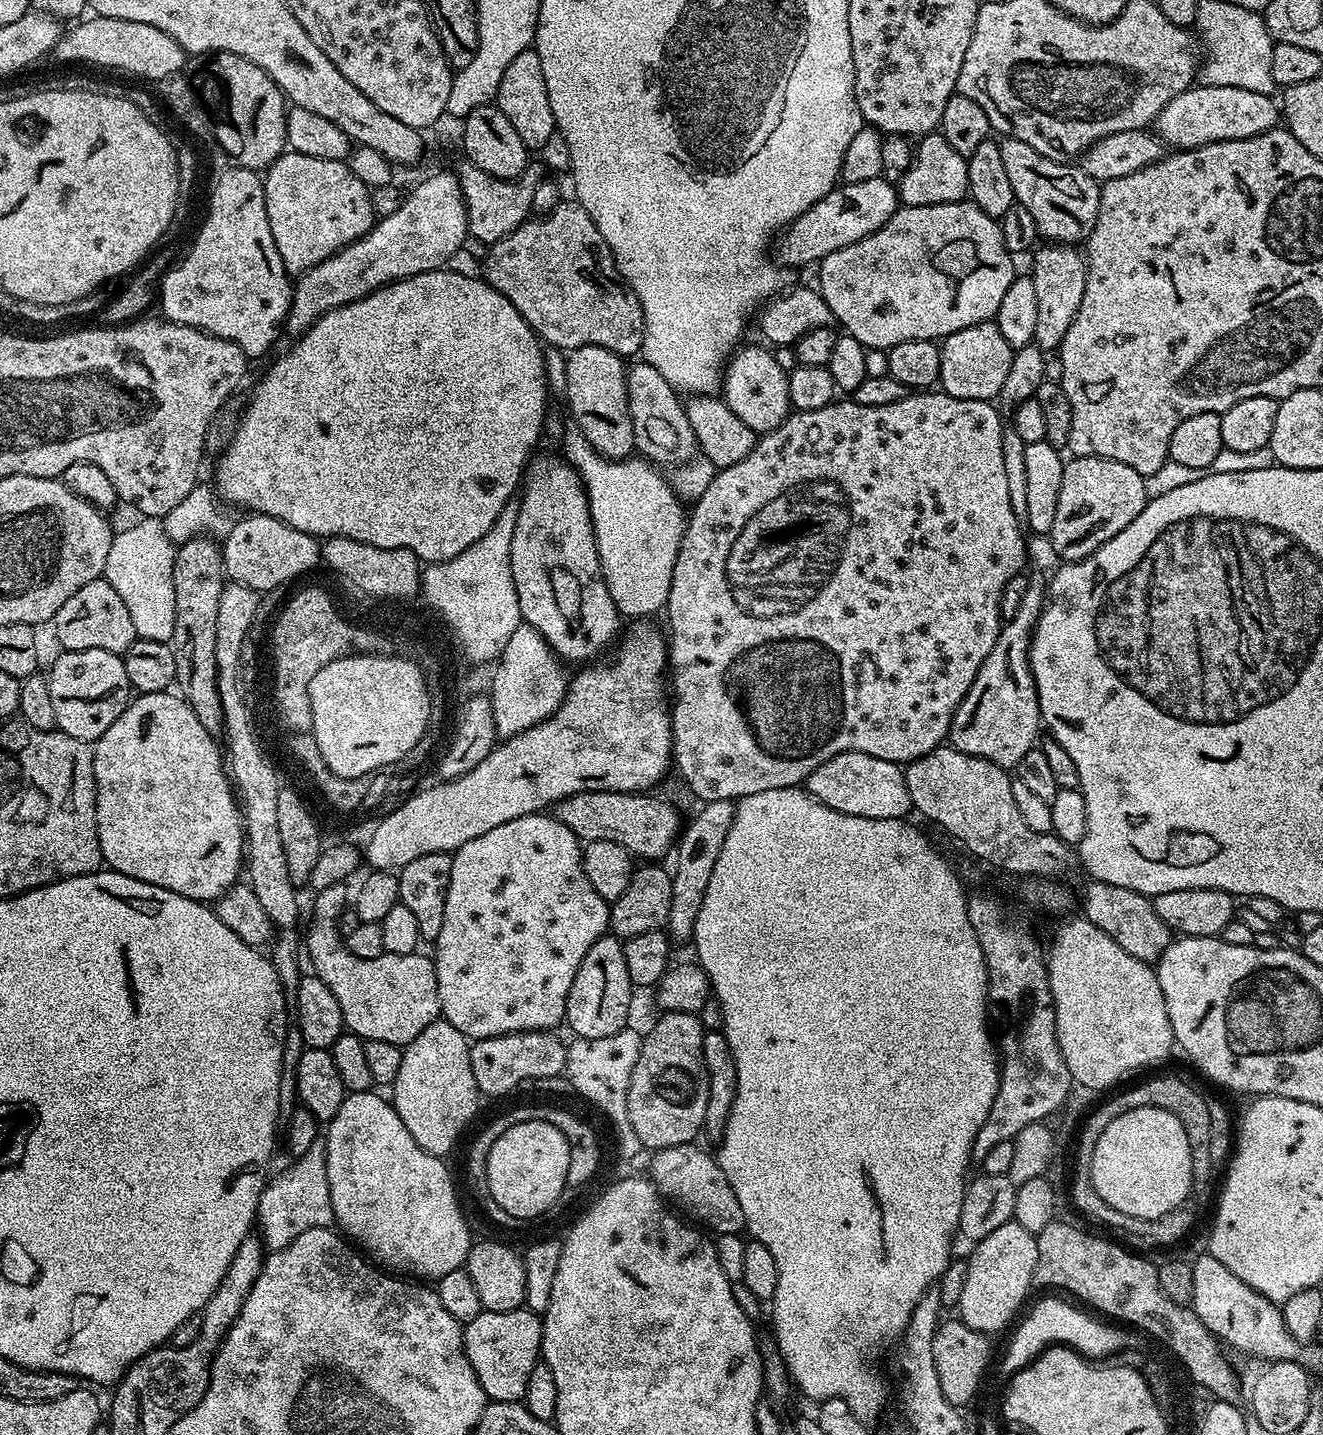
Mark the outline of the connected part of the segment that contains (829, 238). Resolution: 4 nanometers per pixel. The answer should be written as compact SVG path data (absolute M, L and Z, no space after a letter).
M883 175L866 182L841 183L783 229L779 237L780 256L788 264L819 265L834 250L842 250L842 246L850 246L886 226L897 207L897 189Z

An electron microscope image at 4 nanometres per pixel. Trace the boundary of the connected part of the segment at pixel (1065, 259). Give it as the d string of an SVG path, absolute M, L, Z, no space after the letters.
M1051 242L1043 246L1037 247L1031 257L1033 260L1030 275L1038 301L1038 322L1034 325L1034 343L1046 354L1052 354L1059 349L1062 338L1066 338L1066 330L1070 330L1078 314L1078 306L1082 306L1088 265L1085 257L1081 253L1080 256L1076 253L1075 247Z

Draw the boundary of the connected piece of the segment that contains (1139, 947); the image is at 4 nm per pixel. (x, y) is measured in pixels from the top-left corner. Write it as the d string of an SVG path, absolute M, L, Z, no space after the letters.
M1093 879L1087 883L1084 888L1083 919L1098 926L1102 934L1110 934L1110 938L1114 938L1114 942L1118 942L1126 954L1145 962L1159 961L1160 955L1172 943L1174 933L1166 926L1166 922L1162 922L1162 918L1158 918L1158 914L1154 914L1151 899L1122 886L1110 886Z

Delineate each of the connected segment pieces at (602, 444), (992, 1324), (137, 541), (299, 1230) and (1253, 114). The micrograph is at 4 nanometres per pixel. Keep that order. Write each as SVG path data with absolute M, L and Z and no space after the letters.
M578 346L566 357L566 390L571 419L599 456L608 460L629 459L636 443L626 394L628 370L625 357L614 354L614 350L606 350L606 346Z
M1013 1222L998 1226L994 1234L986 1234L986 1238L979 1240L973 1248L976 1249L972 1256L967 1257L966 1287L962 1289L958 1316L966 1326L985 1334L993 1334L1002 1331L1012 1319L1015 1321L1016 1311L1025 1307L1024 1299L1028 1291L1034 1288L1038 1246L1034 1233L1022 1230L1020 1224Z
M140 518L137 524L124 528L115 533L110 546L110 554L106 554L106 566L103 579L118 590L122 602L126 602L126 611L134 622L134 630L141 640L154 642L171 641L174 634L174 558L177 545L164 533L163 523L156 518Z
M318 1138L310 1146L310 1150L299 1153L296 1160L280 1177L269 1179L260 1195L256 1207L258 1235L268 1252L277 1252L298 1234L306 1234L311 1228L332 1228L332 1203L330 1202L330 1182L326 1178L325 1141Z
M1206 85L1187 88L1182 94L1170 98L1166 106L1158 113L1154 121L1154 131L1165 145L1172 150L1187 150L1189 148L1201 148L1207 144L1213 144L1219 140L1241 140L1242 138L1254 138L1269 132L1277 127L1282 112L1273 97L1266 93L1251 93L1250 90L1239 89L1237 86Z

